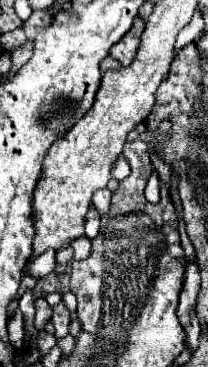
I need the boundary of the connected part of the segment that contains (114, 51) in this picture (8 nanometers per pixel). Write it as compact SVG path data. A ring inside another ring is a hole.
M136 18L134 26L124 34L124 38L110 48L110 56L116 58L122 66L128 66L136 56L136 48L140 44L142 32L144 32L144 22L140 18Z

